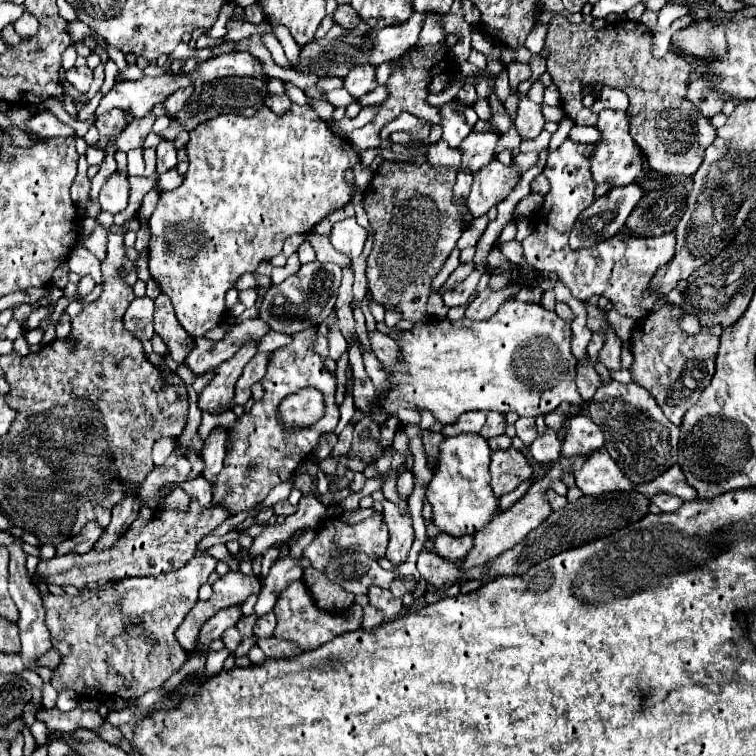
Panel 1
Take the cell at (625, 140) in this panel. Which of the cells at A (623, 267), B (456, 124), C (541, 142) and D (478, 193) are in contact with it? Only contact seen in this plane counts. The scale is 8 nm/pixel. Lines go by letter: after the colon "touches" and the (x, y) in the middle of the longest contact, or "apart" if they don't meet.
A: touches (590, 165)
B: apart
C: apart
D: apart

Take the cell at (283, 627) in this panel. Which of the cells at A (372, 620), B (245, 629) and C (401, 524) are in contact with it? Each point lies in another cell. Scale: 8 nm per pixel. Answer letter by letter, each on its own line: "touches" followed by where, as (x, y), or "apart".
A: touches (362, 617)
B: apart
C: apart

